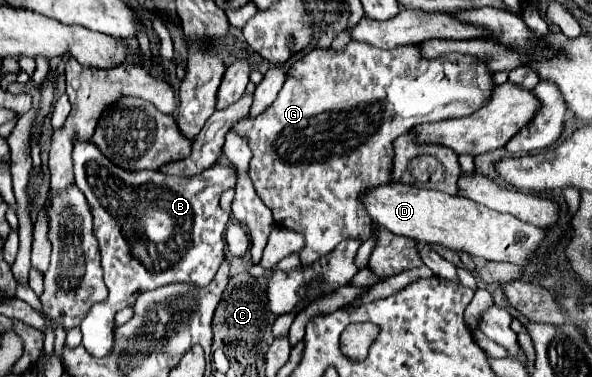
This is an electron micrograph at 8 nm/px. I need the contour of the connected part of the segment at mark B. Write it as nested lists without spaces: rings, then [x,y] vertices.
[[[88,141],[74,147],[74,175],[76,185],[86,195],[94,217],[94,235],[100,245],[104,283],[110,291],[108,299],[104,303],[96,303],[80,325],[84,335],[82,347],[86,347],[90,355],[102,359],[102,355],[110,355],[110,347],[114,347],[114,313],[134,305],[140,293],[170,283],[192,283],[196,287],[206,287],[214,279],[218,267],[226,259],[224,229],[228,223],[228,213],[220,209],[218,201],[226,189],[236,185],[236,171],[222,163],[216,163],[194,177],[174,177],[150,169],[126,171],[110,163],[110,159],[106,159],[98,147]]]

